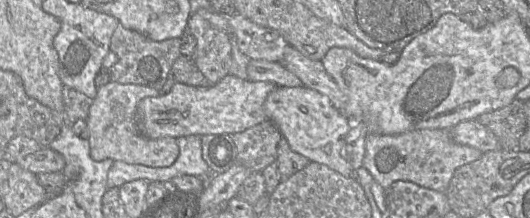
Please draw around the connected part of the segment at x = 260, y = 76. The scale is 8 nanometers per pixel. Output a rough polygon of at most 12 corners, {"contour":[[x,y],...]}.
{"contour":[[250,59],[248,80],[300,87],[301,80],[280,62]]}

